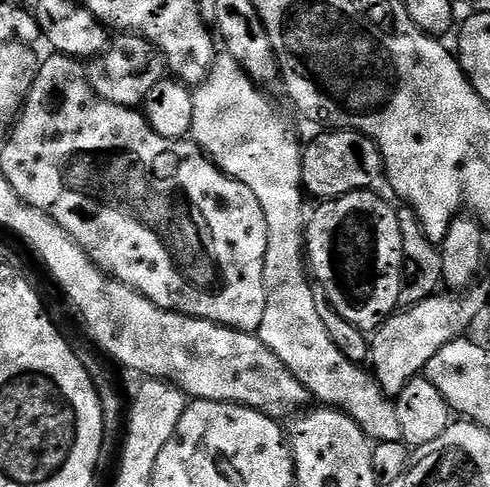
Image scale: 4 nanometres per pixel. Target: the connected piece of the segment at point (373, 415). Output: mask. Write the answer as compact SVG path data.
M228 53L218 54L214 58L213 67L209 70L209 75L202 83L196 84L193 91L193 129L191 132L193 142L198 143L201 150L213 160L213 164L224 175L229 175L235 181L247 185L247 189L251 189L251 193L255 193L255 198L259 200L259 205L263 205L263 217L267 217L267 257L263 261L263 277L265 278L265 288L267 289L267 309L263 309L263 321L261 322L259 338L263 341L263 345L267 345L267 349L271 349L271 353L275 353L275 357L279 357L279 361L283 361L283 365L287 365L287 369L291 369L291 373L295 373L295 377L299 377L299 381L307 388L310 396L318 404L327 407L336 407L338 411L343 411L346 415L350 415L363 429L365 436L374 444L399 443L401 442L403 428L399 426L399 413L397 412L396 402L390 396L383 393L383 389L379 385L377 378L373 375L372 370L366 369L360 363L347 361L347 357L343 357L343 353L339 353L339 349L335 349L335 341L331 341L331 336L327 333L327 325L323 325L323 317L319 317L319 312L315 310L314 284L307 274L307 257L303 252L305 228L307 226L307 210L305 211L307 196L301 185L301 152L303 147L300 142L297 144L297 135L289 128L288 121L281 116L280 109L260 89L262 90L255 82L253 76L232 55Z

